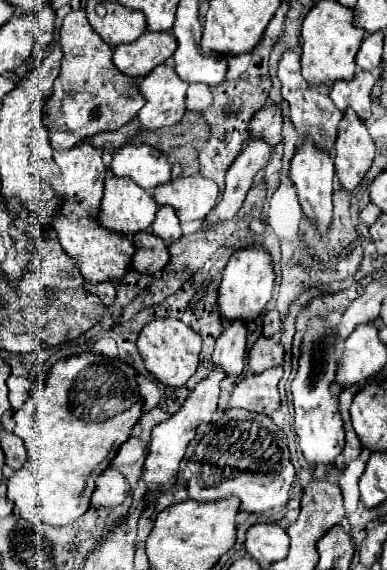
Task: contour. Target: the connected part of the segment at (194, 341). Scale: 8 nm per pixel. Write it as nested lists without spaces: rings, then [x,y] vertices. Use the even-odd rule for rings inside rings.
[[[160,318],[154,322],[148,322],[140,336],[138,336],[138,352],[144,360],[146,370],[166,386],[182,386],[186,380],[196,372],[198,366],[198,354],[202,348],[202,338],[182,320],[178,318]]]

